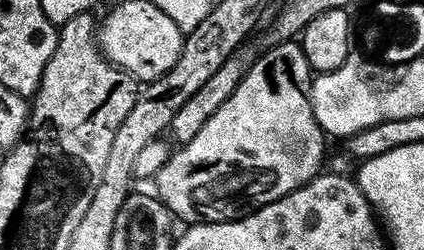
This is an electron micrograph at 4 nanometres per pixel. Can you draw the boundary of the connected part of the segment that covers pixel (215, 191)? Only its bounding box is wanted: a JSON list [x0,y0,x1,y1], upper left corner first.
[153,41,325,224]

